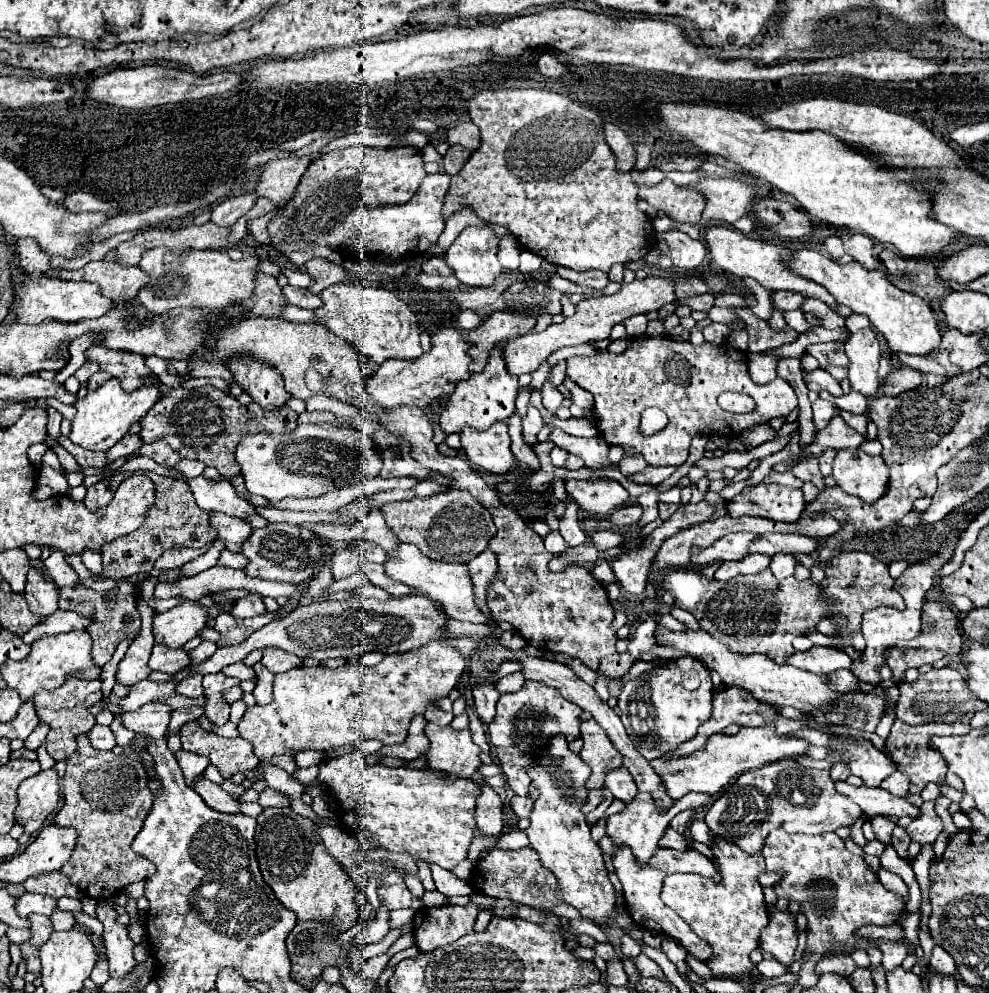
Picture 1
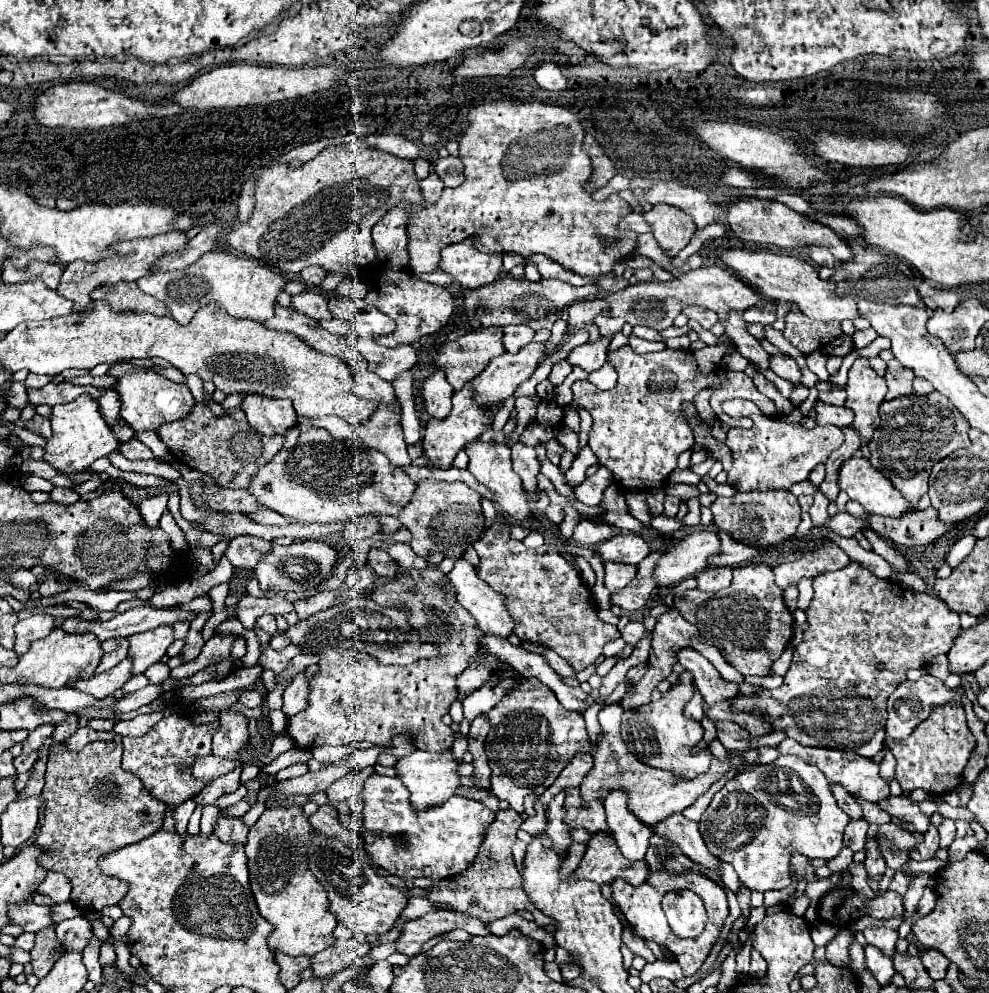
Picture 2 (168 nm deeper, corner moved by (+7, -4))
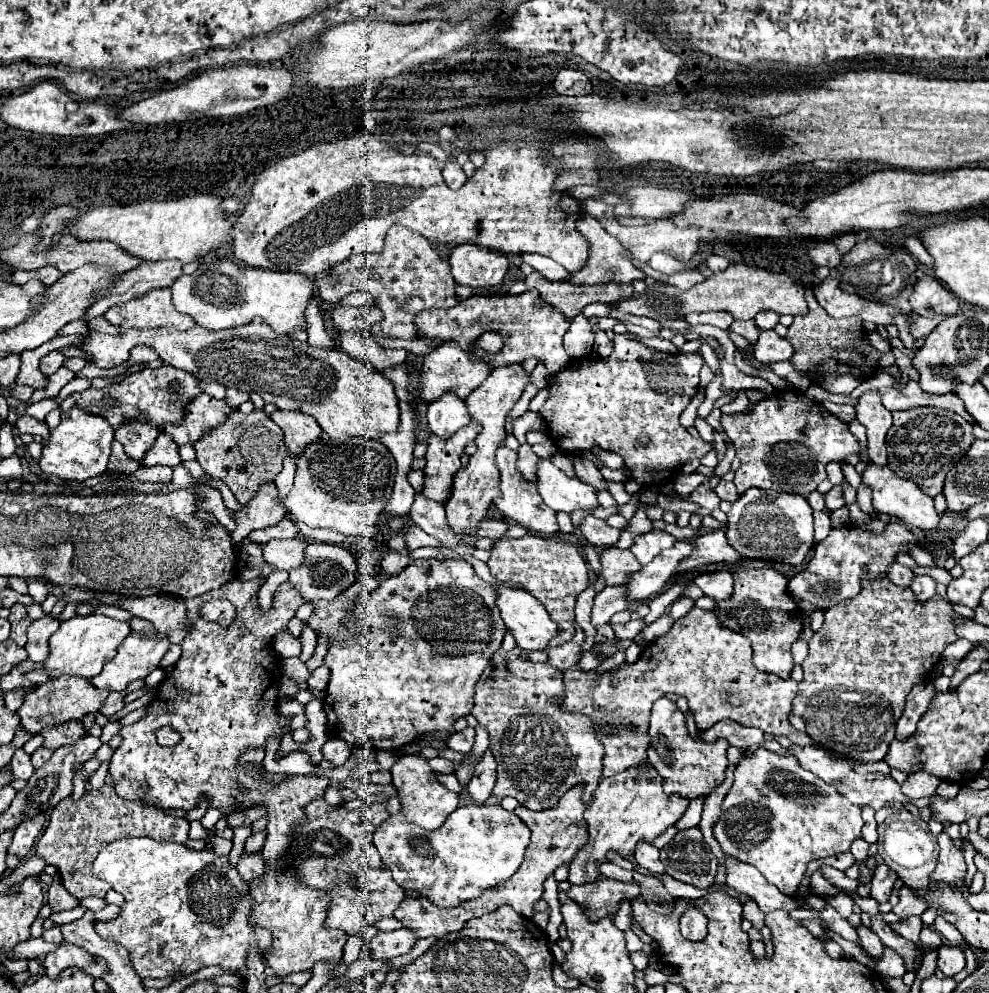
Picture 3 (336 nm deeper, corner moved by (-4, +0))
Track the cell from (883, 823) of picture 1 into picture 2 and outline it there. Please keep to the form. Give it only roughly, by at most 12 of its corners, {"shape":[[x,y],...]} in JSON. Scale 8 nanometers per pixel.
{"shape":[[868,842],[864,868],[868,878],[880,880],[886,862],[876,850],[878,842]]}

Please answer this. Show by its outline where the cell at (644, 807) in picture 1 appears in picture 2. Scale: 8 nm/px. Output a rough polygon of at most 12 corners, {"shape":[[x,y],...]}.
{"shape":[[596,834],[574,880],[640,886],[646,862],[628,862],[612,836]]}

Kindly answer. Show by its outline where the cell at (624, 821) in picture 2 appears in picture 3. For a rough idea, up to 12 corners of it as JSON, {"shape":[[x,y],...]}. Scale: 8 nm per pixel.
{"shape":[[639,842],[635,860],[651,872],[665,872],[659,848]]}

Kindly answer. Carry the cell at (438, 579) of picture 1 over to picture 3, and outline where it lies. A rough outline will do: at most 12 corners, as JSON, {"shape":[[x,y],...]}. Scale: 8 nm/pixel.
{"shape":[[493,586],[507,630],[523,650],[557,634],[543,604],[521,588]]}

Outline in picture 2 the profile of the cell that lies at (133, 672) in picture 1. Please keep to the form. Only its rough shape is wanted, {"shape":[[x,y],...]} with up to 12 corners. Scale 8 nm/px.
{"shape":[[132,662],[118,666],[92,678],[70,680],[68,686],[98,700],[112,696],[130,680]]}

